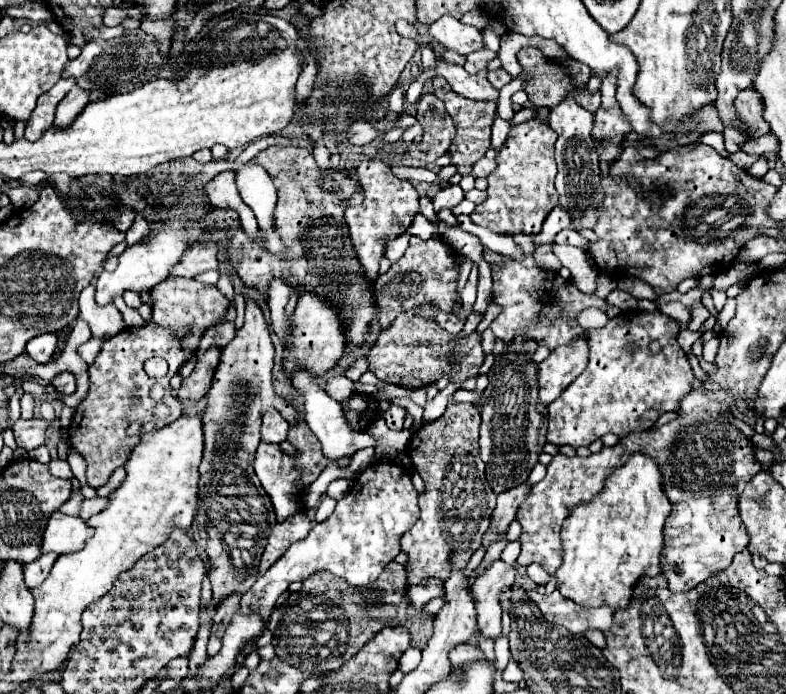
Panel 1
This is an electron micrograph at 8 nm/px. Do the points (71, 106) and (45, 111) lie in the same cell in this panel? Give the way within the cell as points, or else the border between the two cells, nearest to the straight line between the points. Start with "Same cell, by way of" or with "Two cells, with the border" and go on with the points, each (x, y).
Two cells, with the border (54, 126), (58, 104), (62, 102), (65, 95), (76, 84)

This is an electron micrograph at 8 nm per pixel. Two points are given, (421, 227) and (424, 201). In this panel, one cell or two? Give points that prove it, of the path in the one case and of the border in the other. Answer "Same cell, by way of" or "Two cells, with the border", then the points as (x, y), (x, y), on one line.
Two cells, with the border (420, 213), (425, 215), (425, 217), (427, 217), (429, 221), (432, 221), (437, 226)

